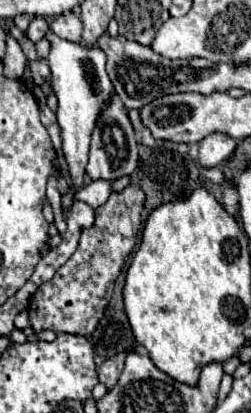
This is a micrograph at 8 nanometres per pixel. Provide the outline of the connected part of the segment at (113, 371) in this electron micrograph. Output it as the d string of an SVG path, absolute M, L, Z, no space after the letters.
M117 354L109 360L105 360L101 366L99 366L99 380L107 386L107 388L113 388L119 380L119 374L123 370L123 362L125 362L125 354Z

